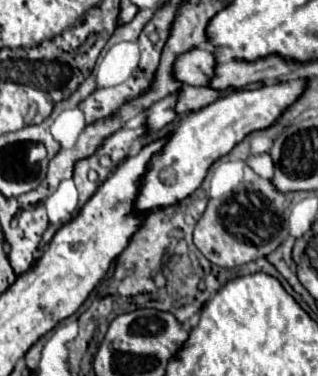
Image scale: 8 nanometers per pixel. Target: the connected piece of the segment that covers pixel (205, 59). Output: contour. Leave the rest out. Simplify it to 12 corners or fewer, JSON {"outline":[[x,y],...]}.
{"outline":[[209,42],[177,58],[177,80],[209,86],[217,56]]}

